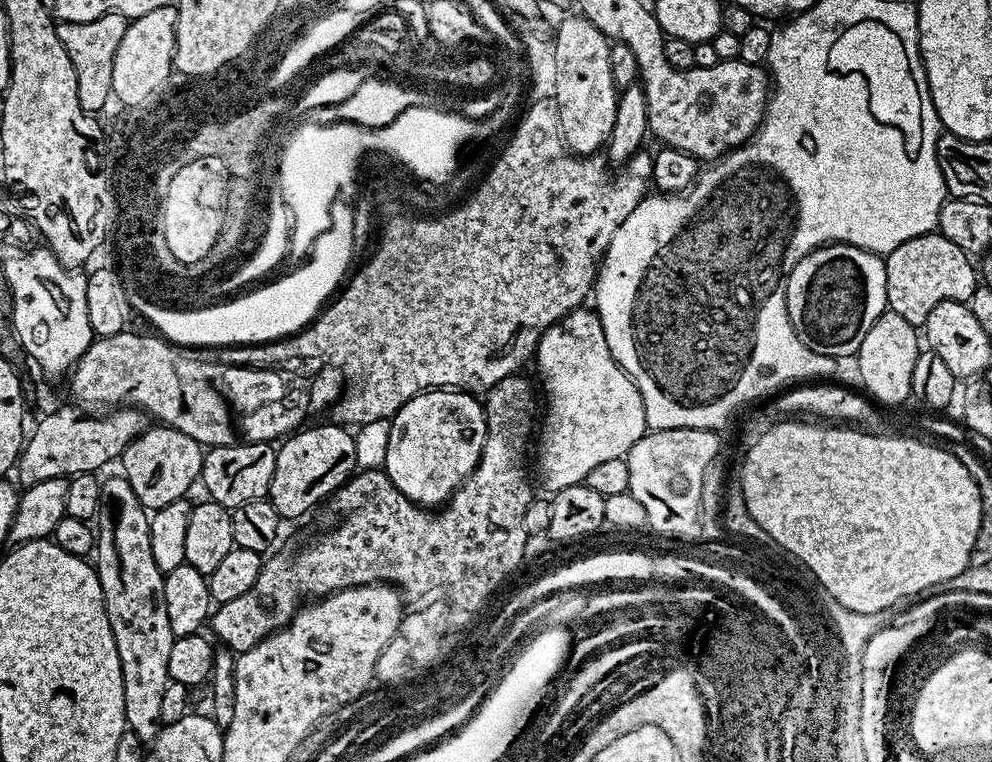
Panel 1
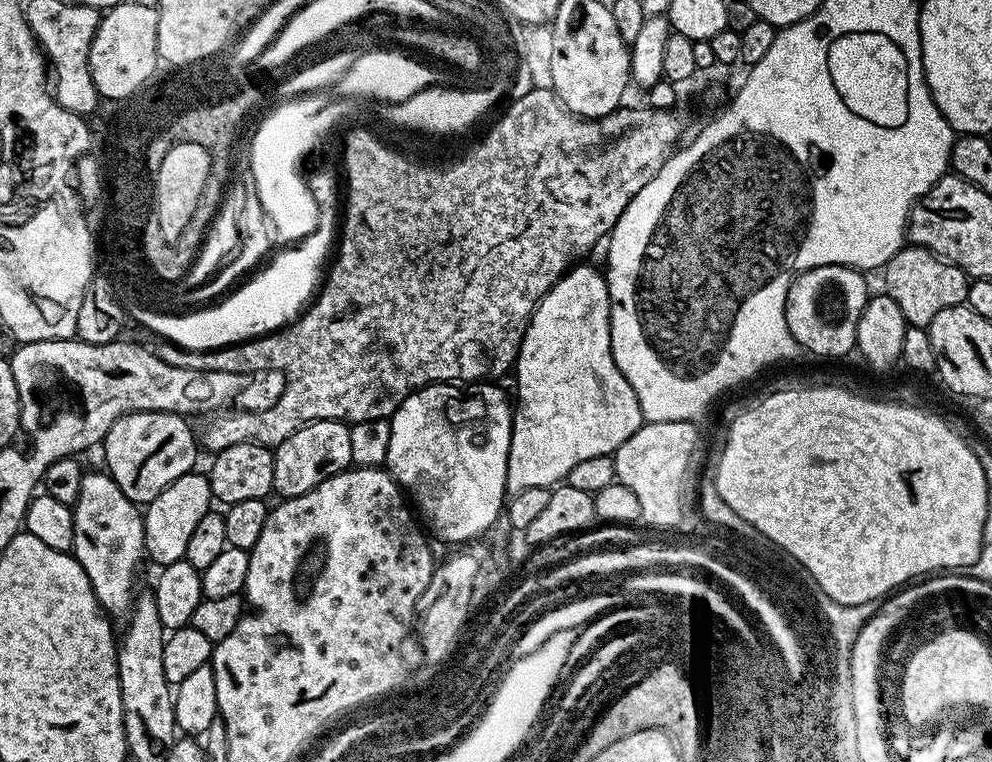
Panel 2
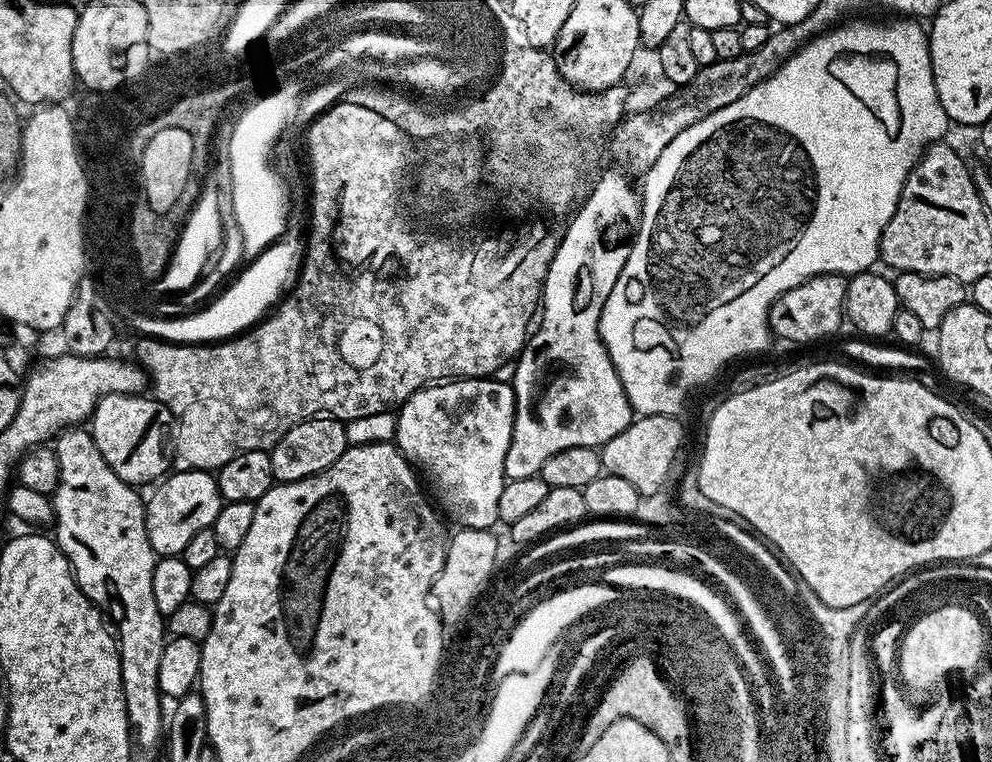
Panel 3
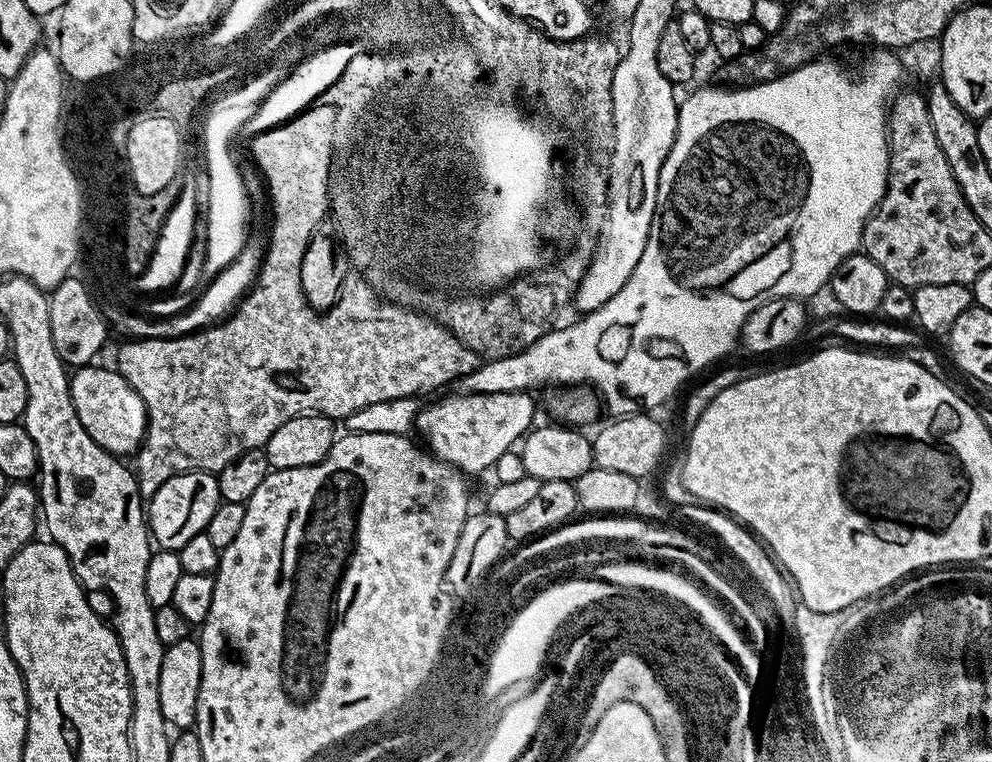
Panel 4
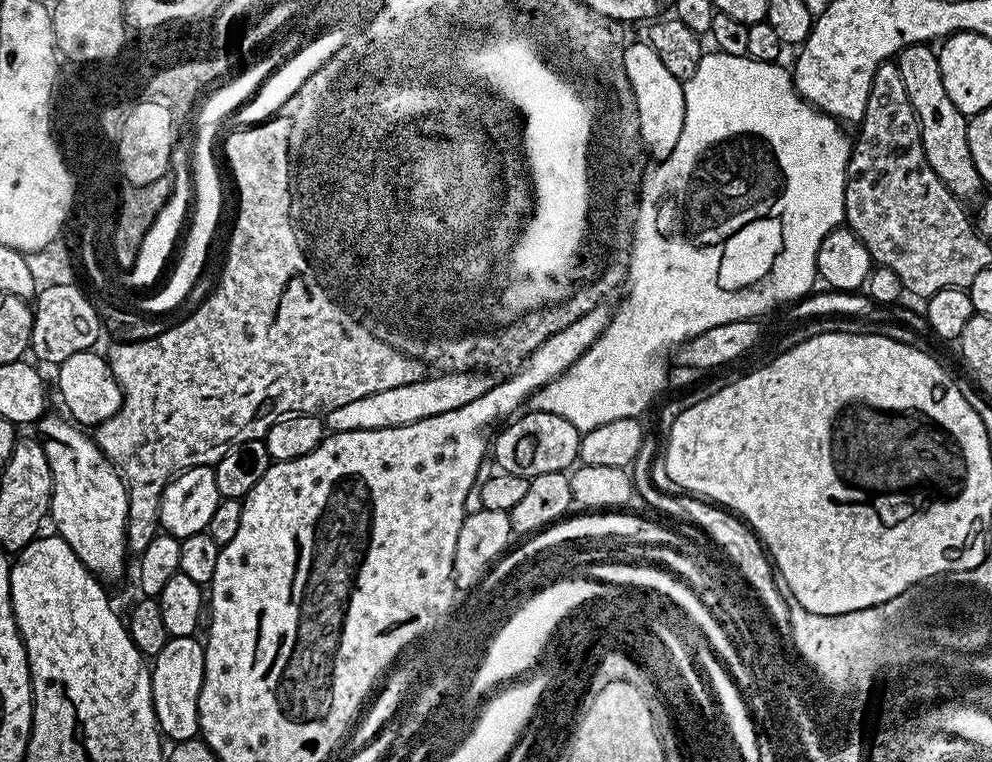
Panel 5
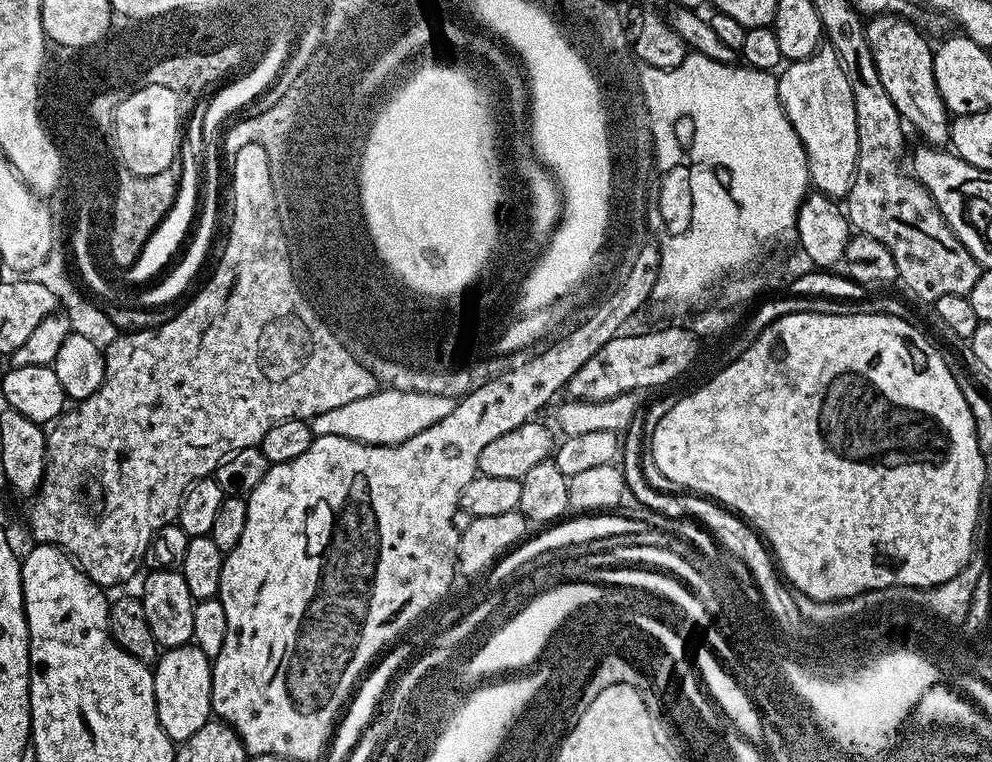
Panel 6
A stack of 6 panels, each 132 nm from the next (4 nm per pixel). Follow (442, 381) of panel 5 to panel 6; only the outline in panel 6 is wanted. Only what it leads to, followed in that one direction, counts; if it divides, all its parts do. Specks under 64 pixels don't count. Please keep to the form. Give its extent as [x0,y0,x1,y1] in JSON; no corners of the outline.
[310,388,456,444]

